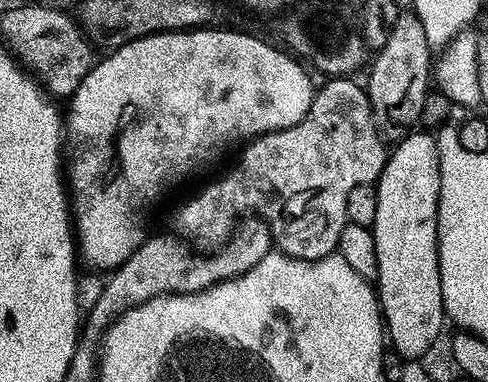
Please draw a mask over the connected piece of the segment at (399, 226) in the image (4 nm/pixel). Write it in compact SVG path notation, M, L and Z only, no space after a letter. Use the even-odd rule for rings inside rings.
M413 130L408 134L402 135L397 145L392 145L388 153L385 165L381 171L381 176L377 179L377 197L379 198L379 207L375 210L375 222L372 232L375 240L375 246L378 252L378 270L375 277L375 291L381 306L383 317L383 327L387 333L388 343L404 359L409 362L416 361L421 355L436 342L441 336L441 327L447 324L445 307L443 306L443 290L439 282L439 254L437 253L437 207L439 206L439 154L437 153L437 138L432 131L421 132L422 130Z

